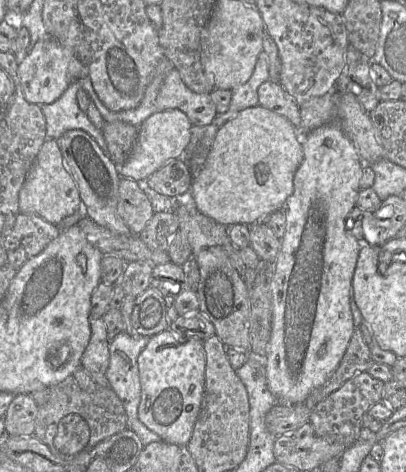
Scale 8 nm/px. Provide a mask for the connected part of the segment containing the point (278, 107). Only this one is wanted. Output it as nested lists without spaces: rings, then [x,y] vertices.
[[[265,81],[258,88],[258,97],[258,105],[285,117],[296,129],[299,129],[301,123],[299,105],[280,83]]]

